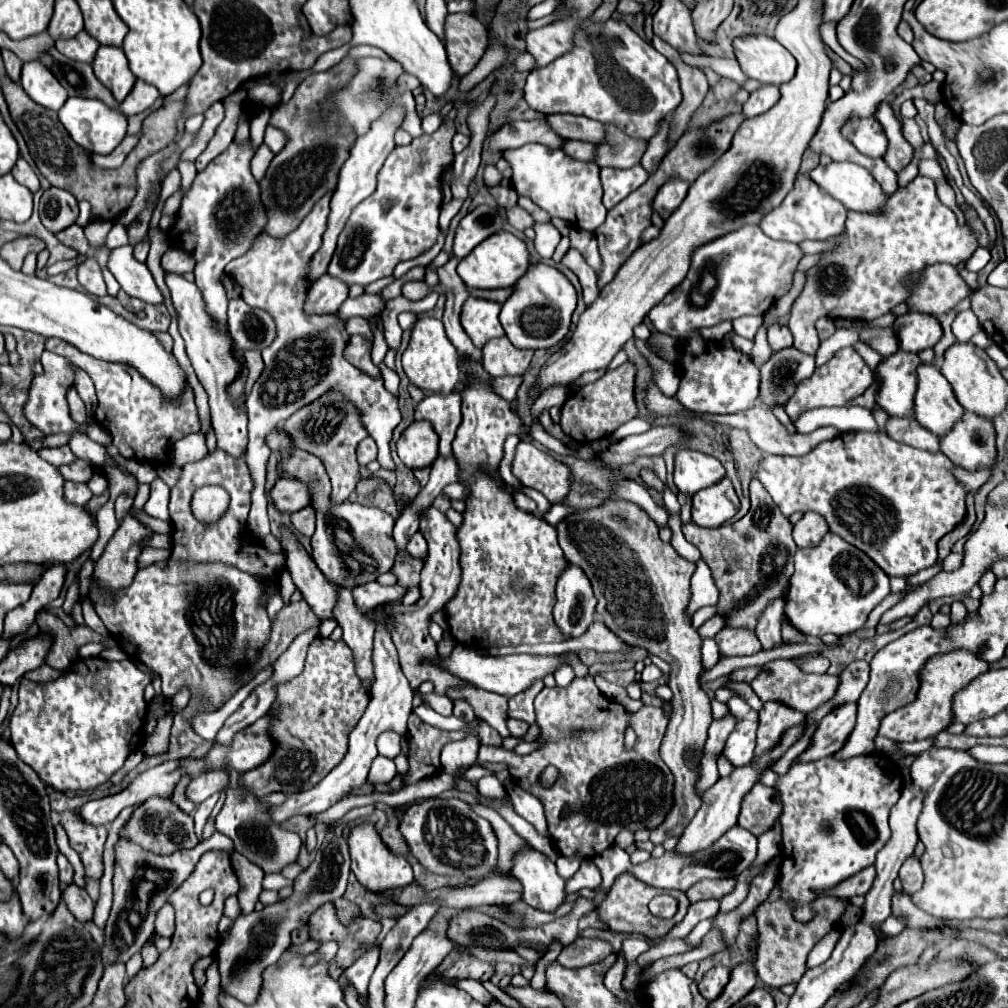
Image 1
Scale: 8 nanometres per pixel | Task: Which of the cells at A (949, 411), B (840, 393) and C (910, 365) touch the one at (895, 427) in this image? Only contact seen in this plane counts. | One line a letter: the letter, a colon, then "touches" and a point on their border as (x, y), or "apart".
A: touches (926, 427)
B: apart
C: touches (902, 418)

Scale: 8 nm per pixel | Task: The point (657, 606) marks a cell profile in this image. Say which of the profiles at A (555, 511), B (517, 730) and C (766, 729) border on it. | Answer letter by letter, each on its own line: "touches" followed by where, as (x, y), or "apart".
A: touches (566, 517)
B: apart
C: apart

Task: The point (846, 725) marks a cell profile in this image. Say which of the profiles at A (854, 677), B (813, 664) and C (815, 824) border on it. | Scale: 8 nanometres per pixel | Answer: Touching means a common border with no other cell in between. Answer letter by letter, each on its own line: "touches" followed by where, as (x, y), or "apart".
A: touches (834, 707)
B: apart
C: touches (815, 759)

